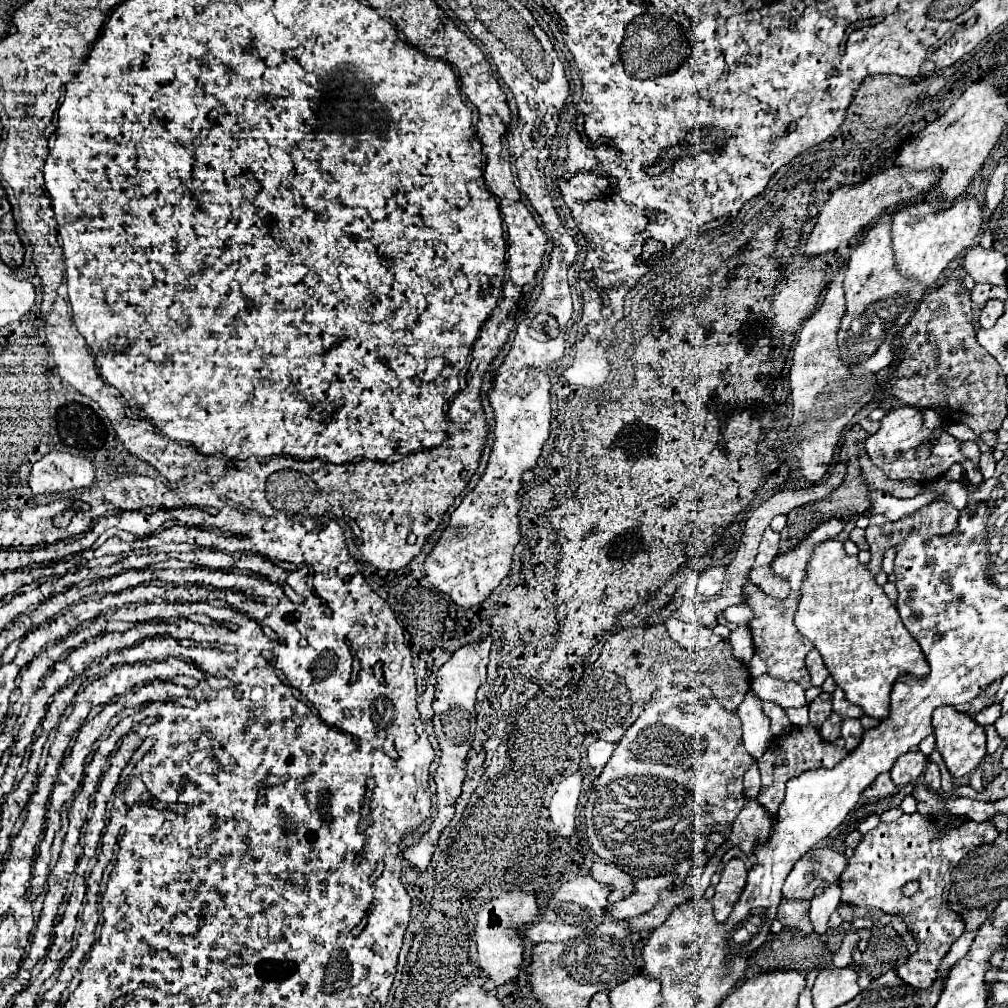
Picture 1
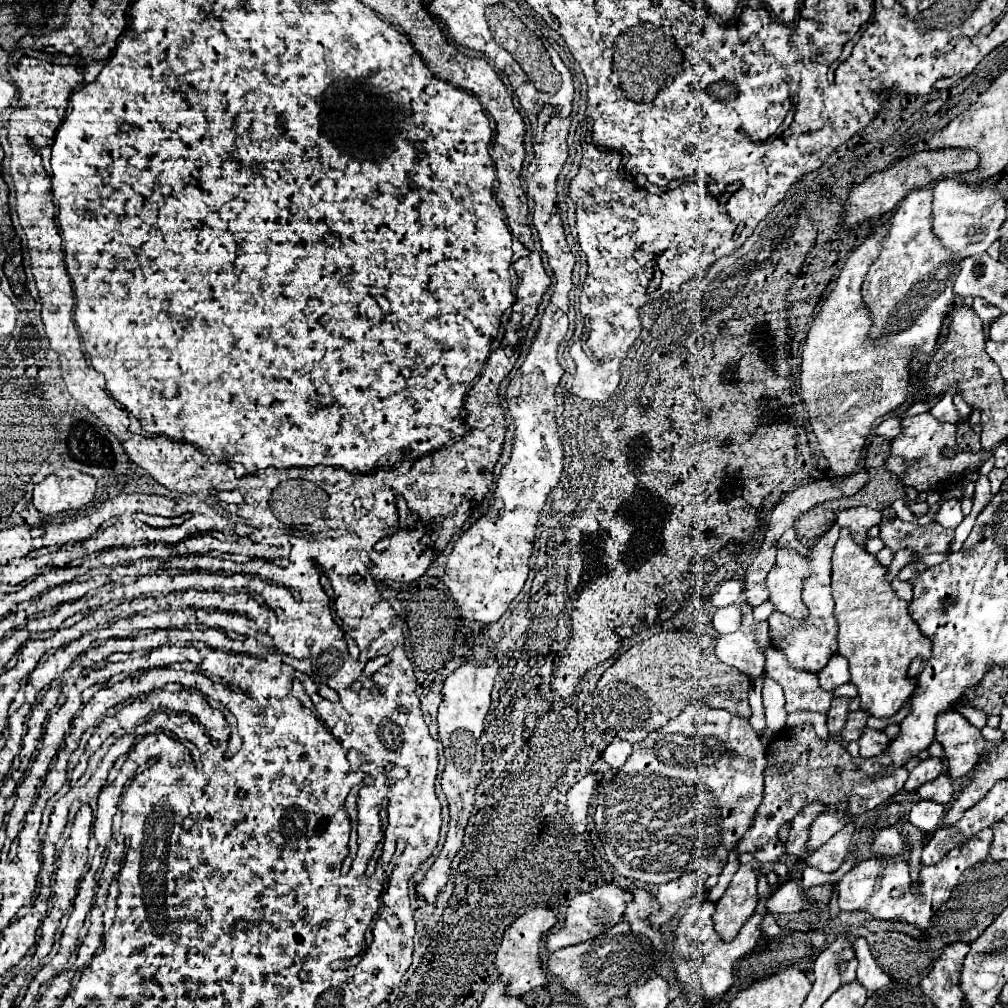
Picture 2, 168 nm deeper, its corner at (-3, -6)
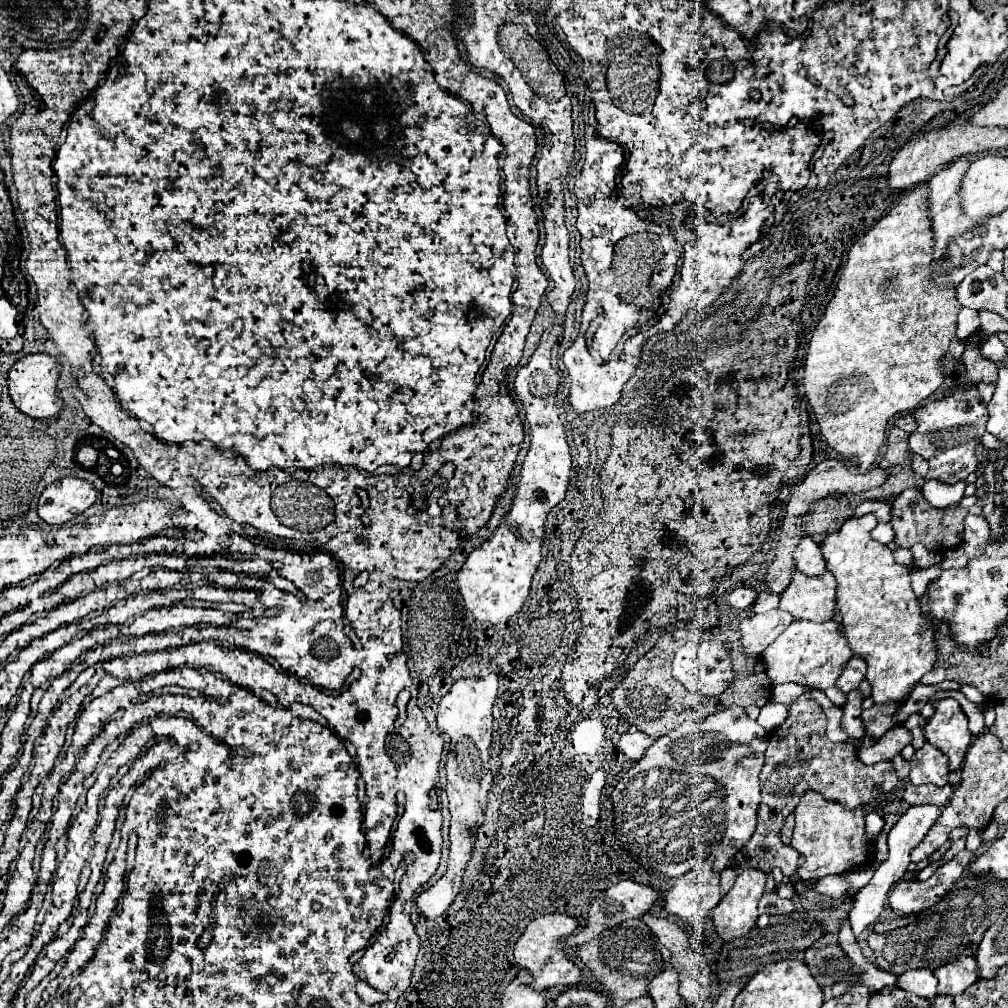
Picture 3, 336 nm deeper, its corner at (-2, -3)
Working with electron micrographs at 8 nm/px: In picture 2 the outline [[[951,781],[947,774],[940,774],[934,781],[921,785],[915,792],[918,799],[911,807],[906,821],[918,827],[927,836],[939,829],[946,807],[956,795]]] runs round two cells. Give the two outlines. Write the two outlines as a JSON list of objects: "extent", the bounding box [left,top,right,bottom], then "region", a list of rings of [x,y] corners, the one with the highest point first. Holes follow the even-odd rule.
[{"extent":[915,774,956,807],"region":[[[940,774],[934,781],[921,785],[915,794],[919,800],[932,801],[948,807],[956,795],[951,781],[947,774]]]},{"extent":[906,799,946,836],"region":[[[917,799],[914,806],[911,807],[910,813],[906,818],[925,835],[929,836],[940,828],[942,819],[944,819],[946,806],[932,801]]]}]

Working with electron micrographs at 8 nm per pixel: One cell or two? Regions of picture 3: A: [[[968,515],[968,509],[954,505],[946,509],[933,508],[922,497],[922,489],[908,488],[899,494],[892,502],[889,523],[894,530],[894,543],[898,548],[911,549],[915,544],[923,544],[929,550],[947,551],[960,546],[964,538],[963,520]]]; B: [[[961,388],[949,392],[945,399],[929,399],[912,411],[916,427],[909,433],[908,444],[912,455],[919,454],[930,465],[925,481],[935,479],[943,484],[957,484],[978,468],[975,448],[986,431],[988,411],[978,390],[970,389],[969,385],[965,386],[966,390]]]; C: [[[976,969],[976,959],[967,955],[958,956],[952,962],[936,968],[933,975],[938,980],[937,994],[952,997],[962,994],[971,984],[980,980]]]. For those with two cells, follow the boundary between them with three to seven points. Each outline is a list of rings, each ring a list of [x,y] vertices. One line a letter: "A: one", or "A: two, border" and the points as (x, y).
A: one
B: one
C: one

